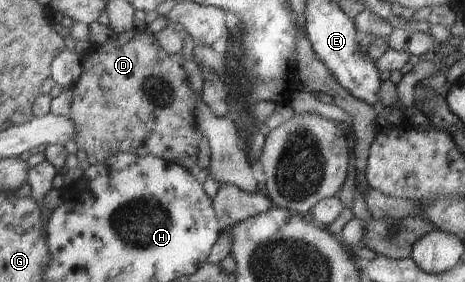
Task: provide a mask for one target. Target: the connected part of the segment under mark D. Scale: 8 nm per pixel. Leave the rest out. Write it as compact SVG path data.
M136 28L129 33L122 33L122 37L116 35L104 45L93 45L84 52L84 75L78 80L76 89L73 89L73 112L70 117L78 127L74 147L80 147L87 153L92 166L126 152L158 156L192 170L192 167L196 167L196 145L199 147L204 133L194 125L194 103L182 103L196 99L196 91L190 89L182 65L182 53L170 53L160 43L157 34L138 31Z

